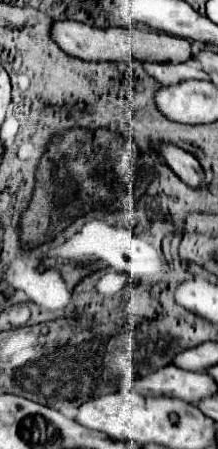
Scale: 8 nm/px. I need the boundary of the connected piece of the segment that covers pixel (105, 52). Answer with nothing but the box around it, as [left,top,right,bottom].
[52,21,190,63]

